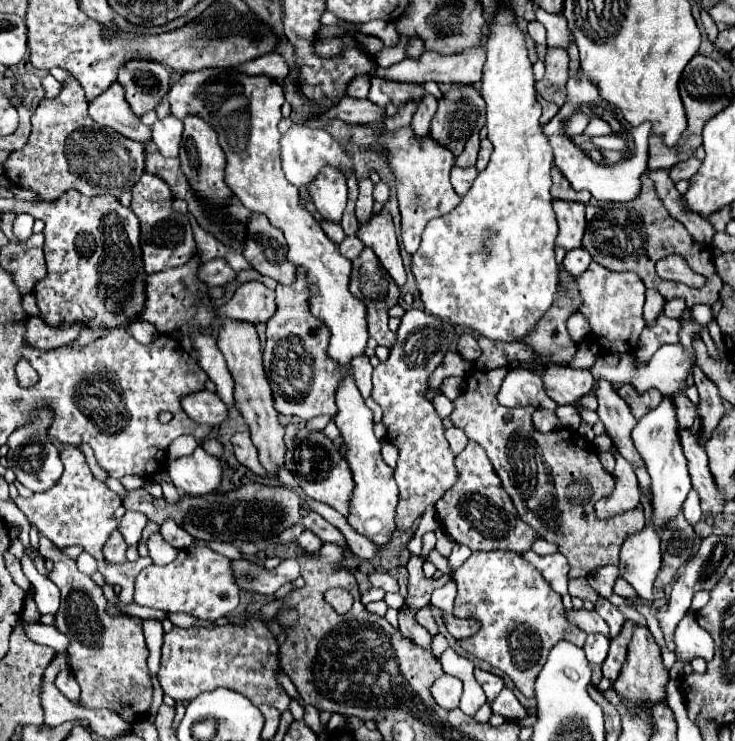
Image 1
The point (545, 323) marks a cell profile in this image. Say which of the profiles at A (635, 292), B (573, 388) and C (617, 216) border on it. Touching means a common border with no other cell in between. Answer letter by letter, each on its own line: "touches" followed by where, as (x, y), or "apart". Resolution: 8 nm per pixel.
A: touches (578, 293)
B: touches (555, 364)
C: apart

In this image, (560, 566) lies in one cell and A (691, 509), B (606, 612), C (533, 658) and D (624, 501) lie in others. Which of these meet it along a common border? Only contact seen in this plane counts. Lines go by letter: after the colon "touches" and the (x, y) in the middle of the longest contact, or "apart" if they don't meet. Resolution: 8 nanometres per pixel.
A: apart
B: apart
C: touches (540, 575)
D: apart

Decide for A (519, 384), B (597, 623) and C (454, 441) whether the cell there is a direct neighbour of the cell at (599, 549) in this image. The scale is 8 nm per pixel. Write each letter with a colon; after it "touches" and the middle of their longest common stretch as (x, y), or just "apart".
A: touches (506, 405)
B: apart
C: touches (462, 431)

